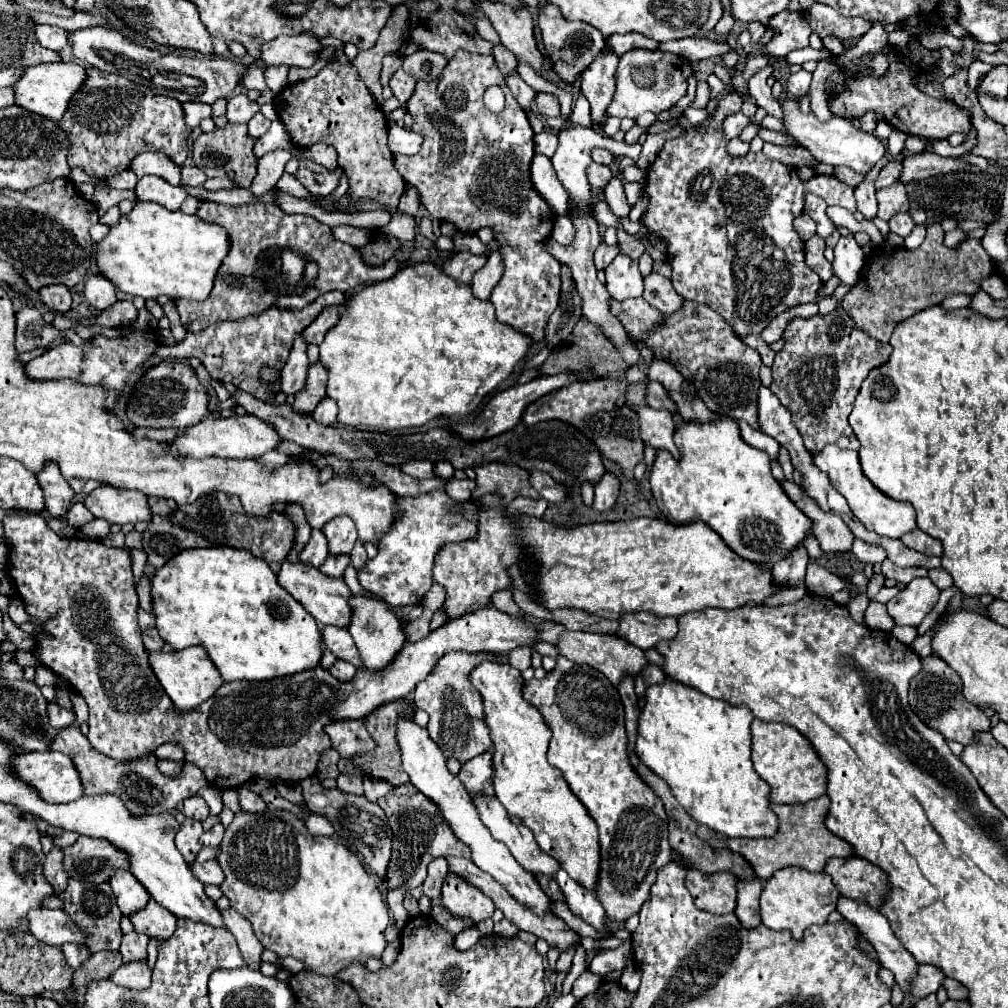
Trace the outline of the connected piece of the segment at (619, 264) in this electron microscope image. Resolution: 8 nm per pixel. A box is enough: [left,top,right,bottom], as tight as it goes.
[605,254,643,300]

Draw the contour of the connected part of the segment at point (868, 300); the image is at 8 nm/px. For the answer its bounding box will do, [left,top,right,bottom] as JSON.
[841,222,995,344]

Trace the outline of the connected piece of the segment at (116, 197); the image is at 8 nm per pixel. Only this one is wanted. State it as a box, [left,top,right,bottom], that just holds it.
[95,188,139,211]

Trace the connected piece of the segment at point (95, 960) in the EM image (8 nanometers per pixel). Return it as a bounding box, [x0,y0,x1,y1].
[73,952,123,1004]

